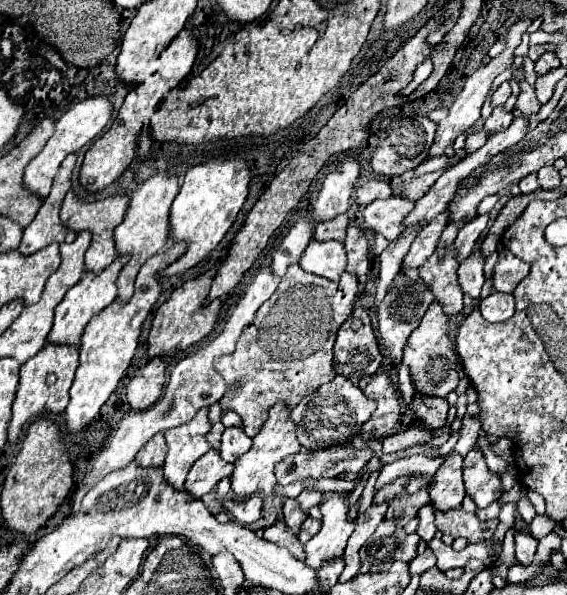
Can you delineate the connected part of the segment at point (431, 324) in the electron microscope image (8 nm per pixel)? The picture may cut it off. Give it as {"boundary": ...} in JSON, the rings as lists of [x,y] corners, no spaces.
{"boundary":[[[439,301],[431,303],[425,317],[421,319],[421,325],[409,337],[409,341],[405,345],[403,363],[409,365],[415,389],[419,393],[429,395],[429,397],[447,397],[451,391],[455,391],[455,387],[459,383],[459,373],[457,373],[459,357],[457,357],[455,345],[449,337],[449,317],[443,313],[443,307],[439,305]]]}

